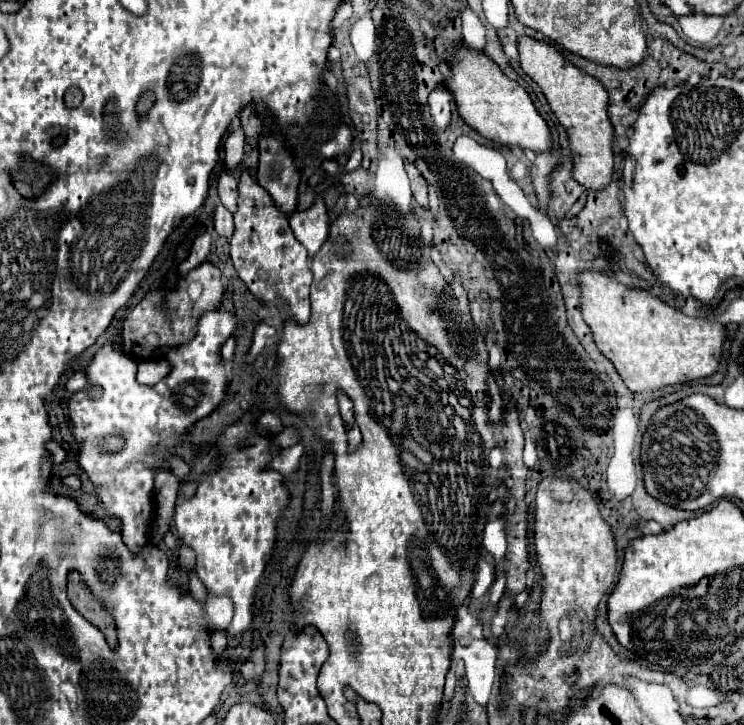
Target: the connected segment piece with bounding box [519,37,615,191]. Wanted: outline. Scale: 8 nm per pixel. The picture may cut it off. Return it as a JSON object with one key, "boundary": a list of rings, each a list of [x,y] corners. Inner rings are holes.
{"boundary":[[[519,37],[519,61],[523,71],[543,89],[553,113],[557,115],[559,123],[565,125],[567,135],[571,139],[573,151],[573,177],[587,189],[601,191],[613,179],[615,155],[613,155],[613,139],[615,129],[609,119],[609,93],[607,89],[595,81],[595,77],[579,71],[575,65],[567,63],[565,57],[549,43]]]}

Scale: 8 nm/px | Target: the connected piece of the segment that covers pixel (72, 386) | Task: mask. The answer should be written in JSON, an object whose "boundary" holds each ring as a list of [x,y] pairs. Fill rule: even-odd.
{"boundary":[[[77,371],[77,373],[73,373],[71,377],[69,377],[69,381],[67,381],[67,389],[71,391],[71,393],[75,393],[75,391],[87,391],[87,387],[89,387],[89,379],[87,379],[87,375],[85,375],[85,371]]]}

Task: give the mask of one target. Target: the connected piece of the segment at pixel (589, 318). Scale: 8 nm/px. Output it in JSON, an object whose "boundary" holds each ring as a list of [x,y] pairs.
{"boundary":[[[587,271],[579,277],[579,281],[581,281],[581,293],[583,293],[581,295],[583,319],[591,327],[599,351],[615,365],[617,373],[621,375],[621,379],[631,391],[657,391],[667,385],[677,385],[677,383],[709,377],[719,369],[721,349],[727,339],[727,331],[719,321],[687,317],[679,309],[669,307],[667,303],[653,297],[651,293],[627,289],[619,285],[617,281],[603,277],[603,273]]]}

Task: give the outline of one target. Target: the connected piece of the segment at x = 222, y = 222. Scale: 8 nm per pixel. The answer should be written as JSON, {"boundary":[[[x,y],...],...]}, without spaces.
{"boundary":[[[223,205],[217,207],[215,211],[215,219],[213,219],[213,225],[215,225],[215,231],[225,237],[225,239],[231,239],[233,233],[235,233],[235,223],[233,223],[233,213],[227,211]]]}

